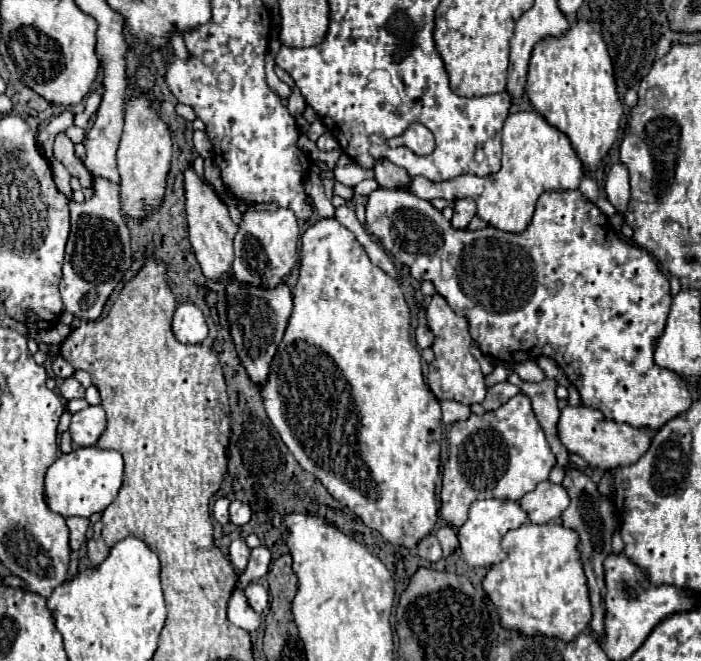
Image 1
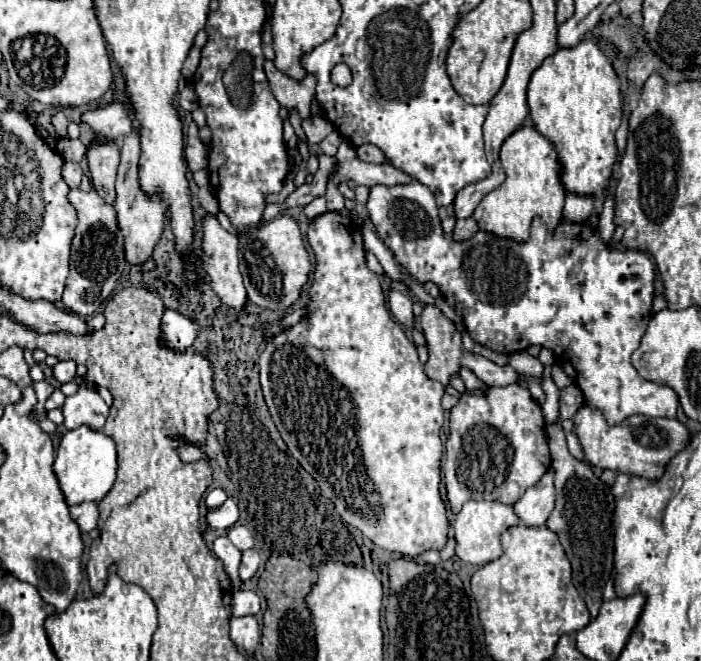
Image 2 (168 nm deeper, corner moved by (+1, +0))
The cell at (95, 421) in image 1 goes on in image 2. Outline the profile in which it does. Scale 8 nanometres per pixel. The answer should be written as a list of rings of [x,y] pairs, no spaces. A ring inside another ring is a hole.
[[[80,388],[76,394],[66,398],[62,414],[64,414],[64,426],[68,430],[74,430],[84,424],[94,430],[102,430],[108,416],[108,406],[96,390]]]

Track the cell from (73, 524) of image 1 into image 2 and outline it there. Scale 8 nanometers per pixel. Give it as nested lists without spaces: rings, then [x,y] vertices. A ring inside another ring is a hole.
[[[96,502],[74,504],[70,506],[70,514],[78,522],[82,532],[90,532],[96,528],[96,522],[98,522],[98,504]]]

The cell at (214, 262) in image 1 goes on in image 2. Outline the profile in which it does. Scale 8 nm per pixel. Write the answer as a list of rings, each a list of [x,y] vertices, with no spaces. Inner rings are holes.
[[[206,216],[204,220],[204,238],[202,238],[202,250],[204,250],[204,264],[206,264],[206,272],[212,284],[212,290],[218,294],[218,298],[234,308],[234,310],[242,310],[244,304],[248,302],[244,284],[242,284],[242,274],[238,270],[238,238],[232,236],[230,232],[226,232],[218,220],[214,216]]]

